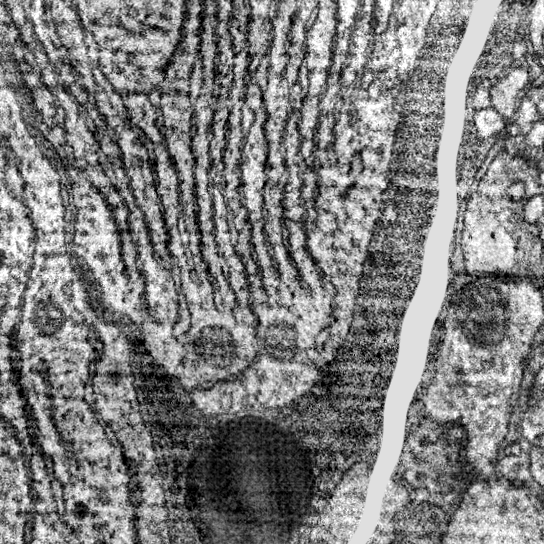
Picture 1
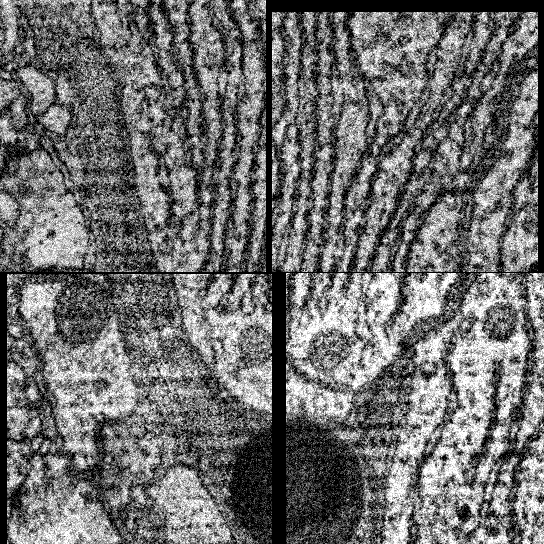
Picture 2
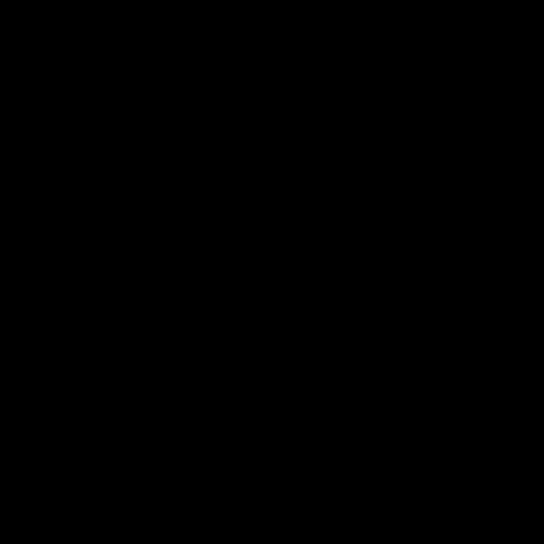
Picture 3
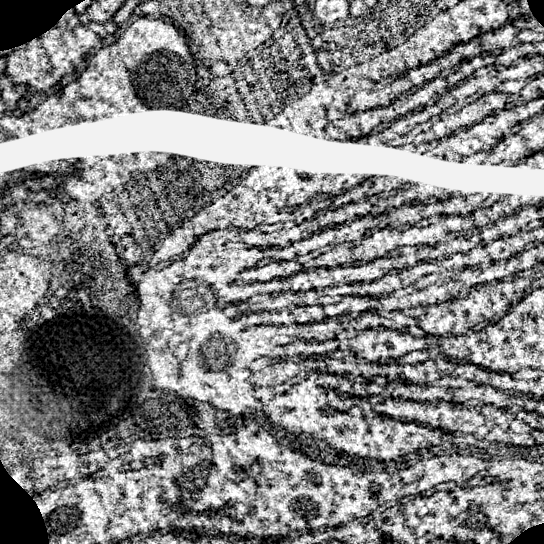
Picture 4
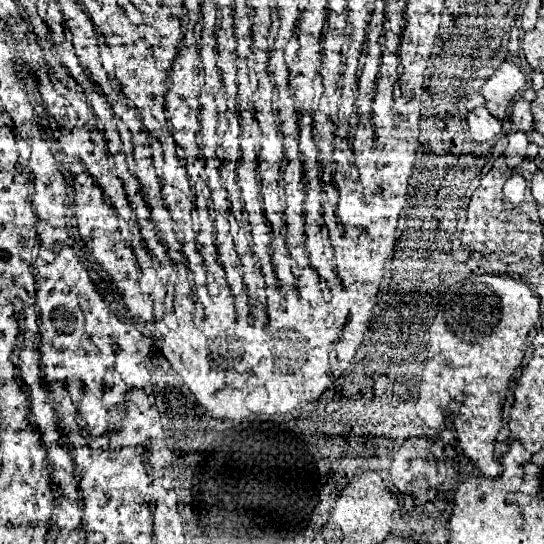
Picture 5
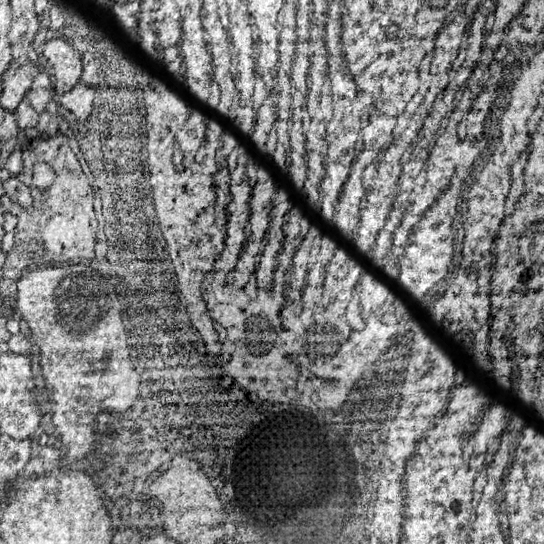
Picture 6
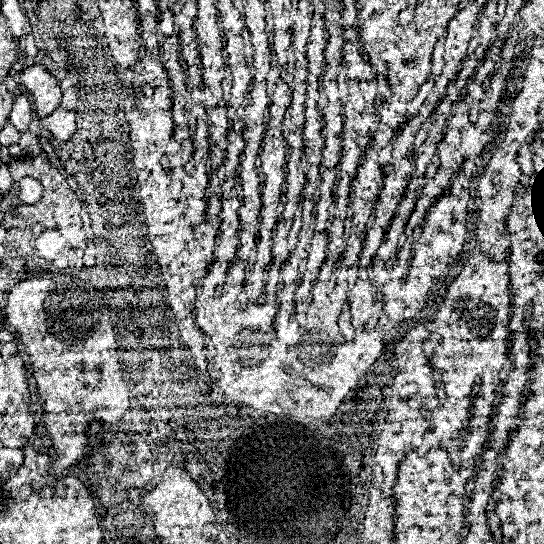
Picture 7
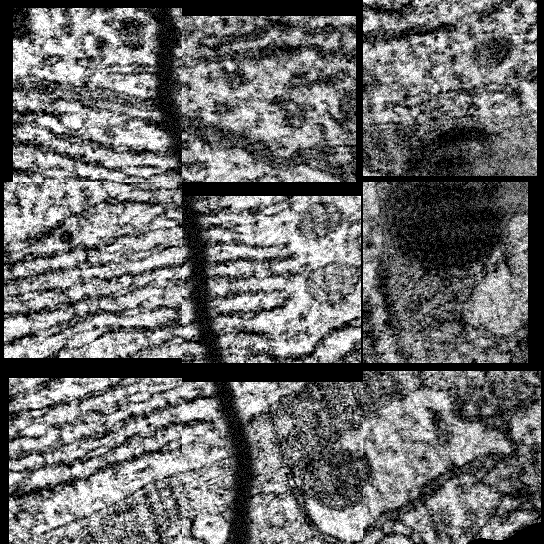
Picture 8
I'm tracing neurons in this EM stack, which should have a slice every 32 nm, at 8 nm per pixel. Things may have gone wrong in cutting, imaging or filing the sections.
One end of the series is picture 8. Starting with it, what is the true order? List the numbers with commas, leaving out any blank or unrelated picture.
8, 4, 5, 7, 6, 1, 2

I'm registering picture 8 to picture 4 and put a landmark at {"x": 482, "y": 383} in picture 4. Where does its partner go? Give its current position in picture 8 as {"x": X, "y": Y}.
{"x": 107, "y": 168}

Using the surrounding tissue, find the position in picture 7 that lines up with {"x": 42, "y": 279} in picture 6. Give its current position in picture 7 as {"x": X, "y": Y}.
{"x": 34, "y": 289}

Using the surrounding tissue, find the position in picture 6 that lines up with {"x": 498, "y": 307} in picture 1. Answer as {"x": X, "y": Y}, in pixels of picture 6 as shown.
{"x": 65, "y": 294}

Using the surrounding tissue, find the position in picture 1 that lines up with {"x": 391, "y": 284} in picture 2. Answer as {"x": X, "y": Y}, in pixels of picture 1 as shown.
{"x": 153, "y": 280}

